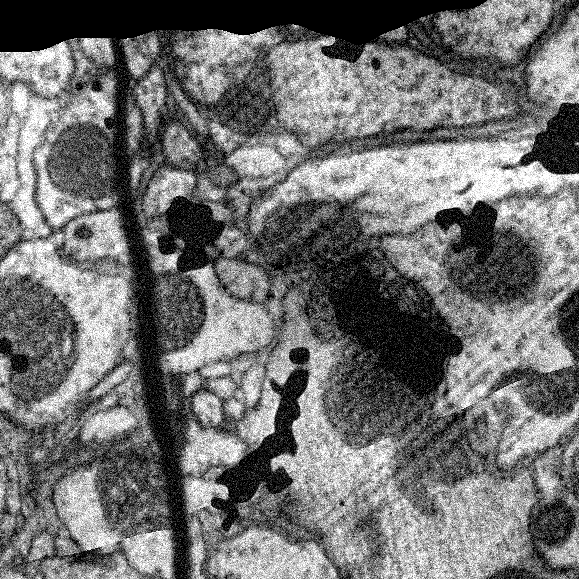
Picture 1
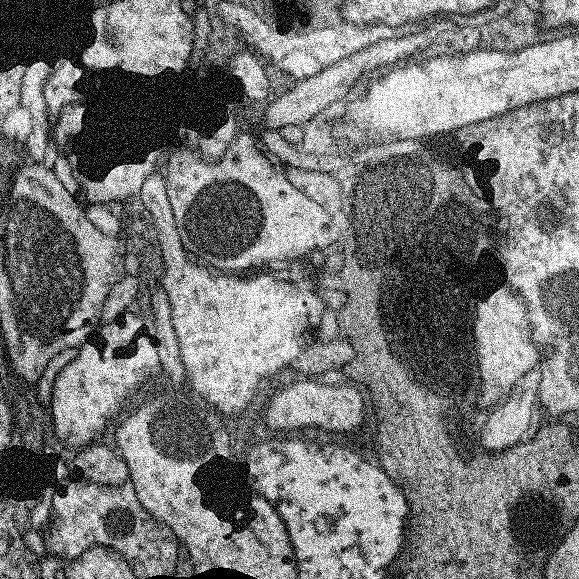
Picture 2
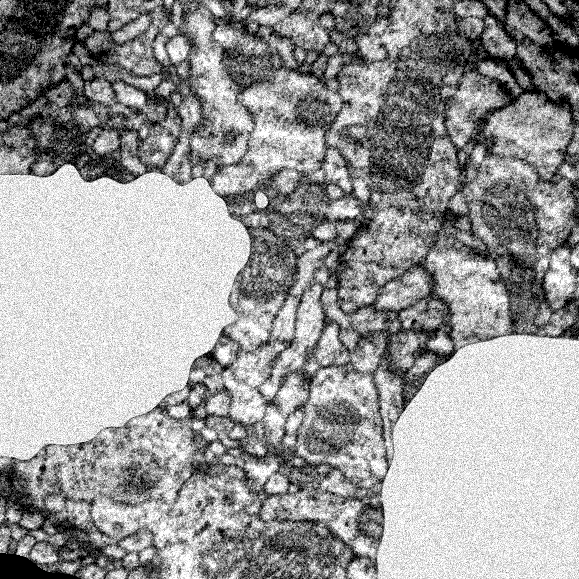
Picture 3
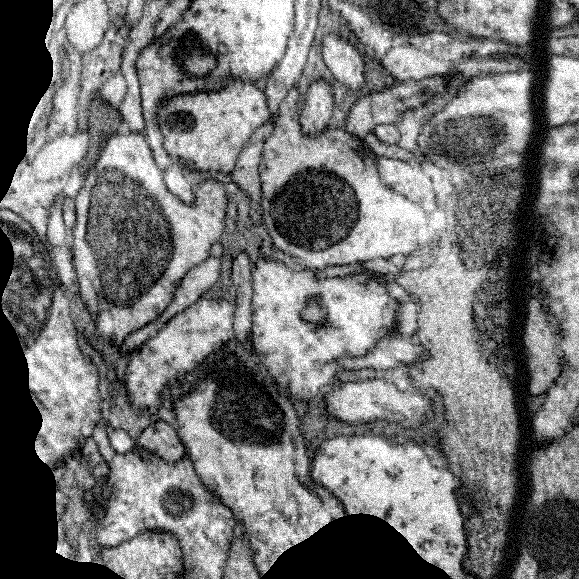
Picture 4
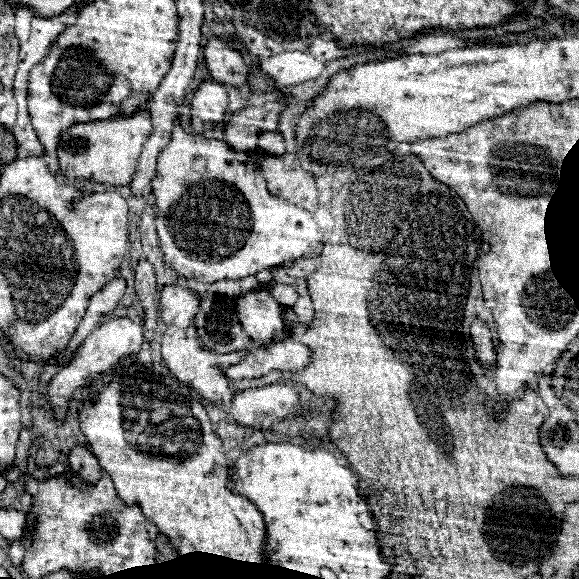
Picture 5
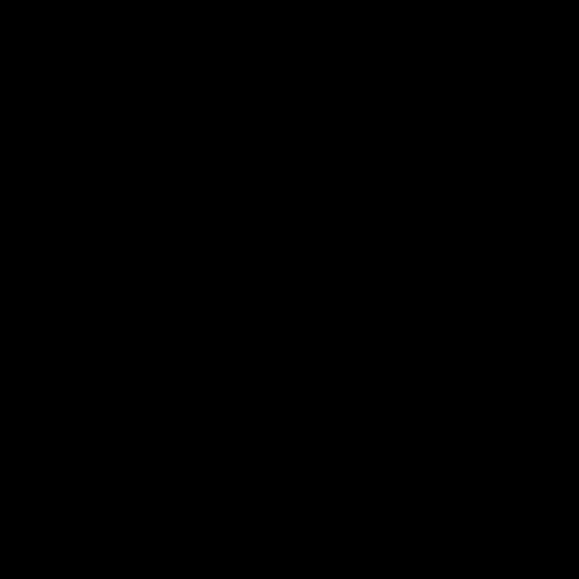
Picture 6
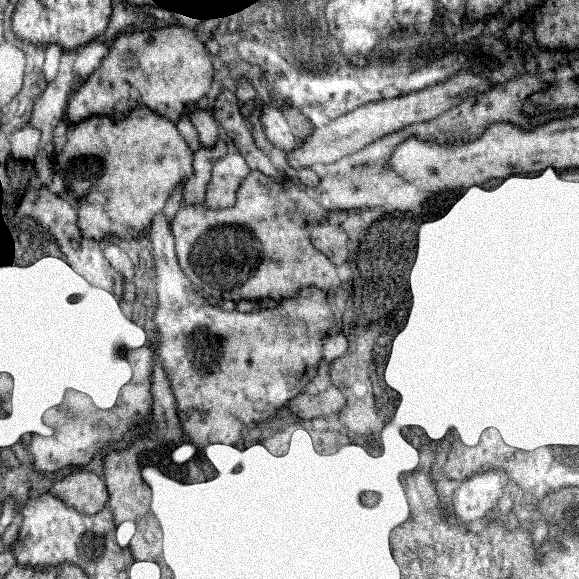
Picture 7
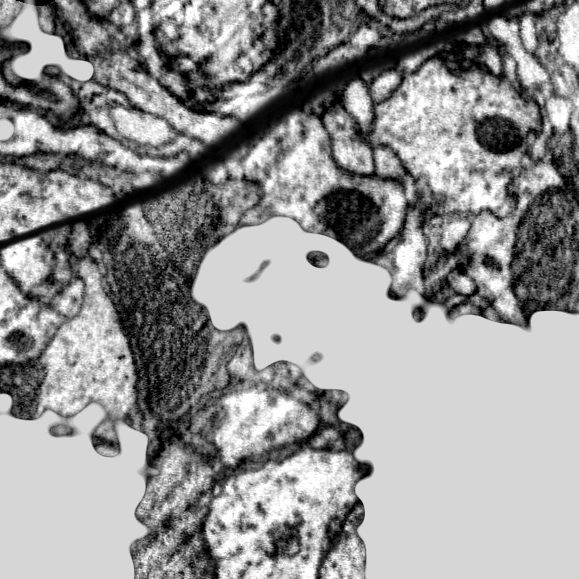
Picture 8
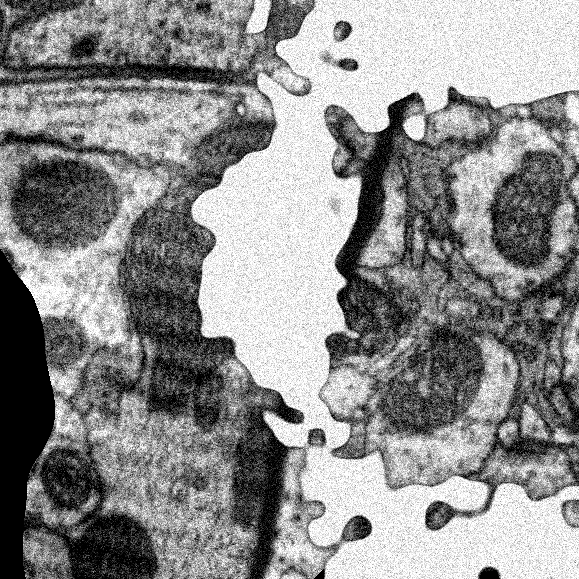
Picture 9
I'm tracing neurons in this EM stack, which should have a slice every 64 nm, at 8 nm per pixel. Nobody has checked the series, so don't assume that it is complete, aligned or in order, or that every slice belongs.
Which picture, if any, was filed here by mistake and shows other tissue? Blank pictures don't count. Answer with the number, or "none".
3

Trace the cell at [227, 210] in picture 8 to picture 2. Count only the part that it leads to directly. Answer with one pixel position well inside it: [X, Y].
[320, 187]

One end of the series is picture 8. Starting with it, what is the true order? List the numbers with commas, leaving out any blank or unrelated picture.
8, 7, 2, 4, 5, 1, 9

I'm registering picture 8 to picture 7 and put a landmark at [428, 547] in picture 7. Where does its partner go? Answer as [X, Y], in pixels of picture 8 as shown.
[149, 511]

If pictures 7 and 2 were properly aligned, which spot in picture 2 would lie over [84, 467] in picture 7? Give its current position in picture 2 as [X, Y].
[105, 444]

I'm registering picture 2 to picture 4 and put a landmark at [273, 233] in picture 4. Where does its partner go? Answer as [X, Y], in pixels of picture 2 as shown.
[185, 246]

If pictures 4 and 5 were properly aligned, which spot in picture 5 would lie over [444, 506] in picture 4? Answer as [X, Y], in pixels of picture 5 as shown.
[356, 505]

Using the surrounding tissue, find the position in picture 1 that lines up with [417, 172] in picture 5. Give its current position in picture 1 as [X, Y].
[380, 267]

